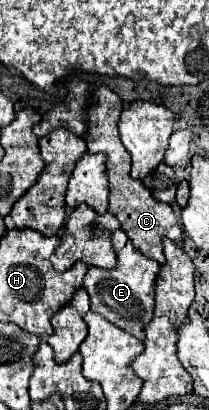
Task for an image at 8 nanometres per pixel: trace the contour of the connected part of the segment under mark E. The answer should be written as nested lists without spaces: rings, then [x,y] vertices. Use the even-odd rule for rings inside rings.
[[[117,229],[111,235],[111,243],[117,255],[117,265],[113,269],[103,269],[103,267],[89,267],[85,273],[85,291],[89,293],[91,299],[91,311],[103,315],[113,323],[115,327],[121,327],[123,331],[131,333],[139,341],[145,341],[145,325],[153,317],[153,287],[155,287],[155,275],[159,271],[159,263],[145,257],[139,249],[131,245],[127,239],[125,231]]]

